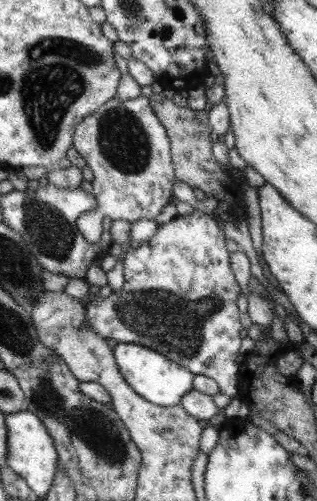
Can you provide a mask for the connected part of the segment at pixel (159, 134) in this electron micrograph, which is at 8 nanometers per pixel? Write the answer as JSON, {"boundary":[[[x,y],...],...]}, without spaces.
{"boundary":[[[144,96],[125,101],[115,97],[106,101],[76,125],[72,141],[72,146],[94,173],[92,193],[96,197],[97,208],[111,220],[123,220],[130,224],[138,219],[155,220],[166,205],[172,204],[173,183],[176,178],[174,160],[170,153],[173,145],[174,141],[168,137],[165,127],[155,115],[149,98]]]}

